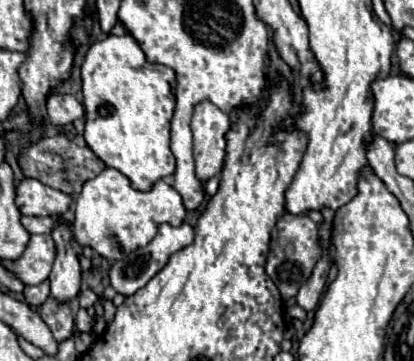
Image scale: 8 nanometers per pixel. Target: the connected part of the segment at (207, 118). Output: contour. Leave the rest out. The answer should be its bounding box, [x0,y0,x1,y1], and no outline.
[192,101,232,181]

